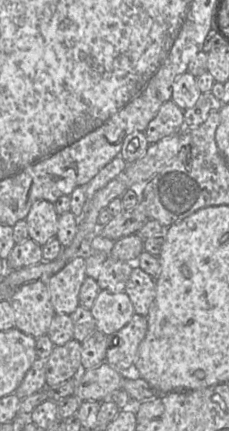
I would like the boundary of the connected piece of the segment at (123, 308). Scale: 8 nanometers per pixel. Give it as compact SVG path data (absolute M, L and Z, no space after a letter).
M100 290L90 308L96 330L109 336L127 325L135 315L133 304L125 292Z

